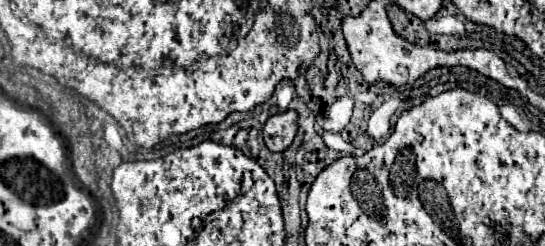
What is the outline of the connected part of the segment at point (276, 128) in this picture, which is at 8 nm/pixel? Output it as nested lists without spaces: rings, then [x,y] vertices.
[[[284,111],[284,113],[276,113],[272,115],[266,125],[264,125],[264,131],[262,131],[262,137],[264,137],[264,143],[270,151],[284,151],[294,135],[296,135],[296,111]]]

